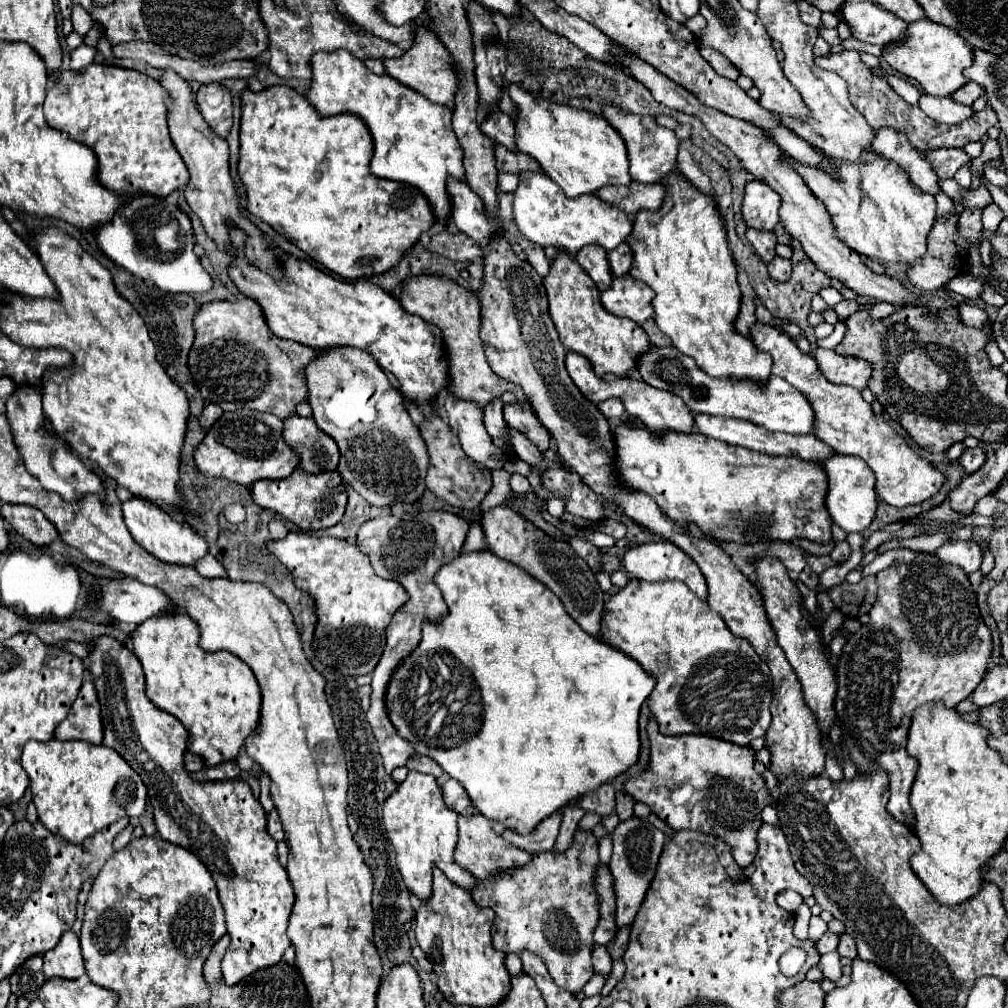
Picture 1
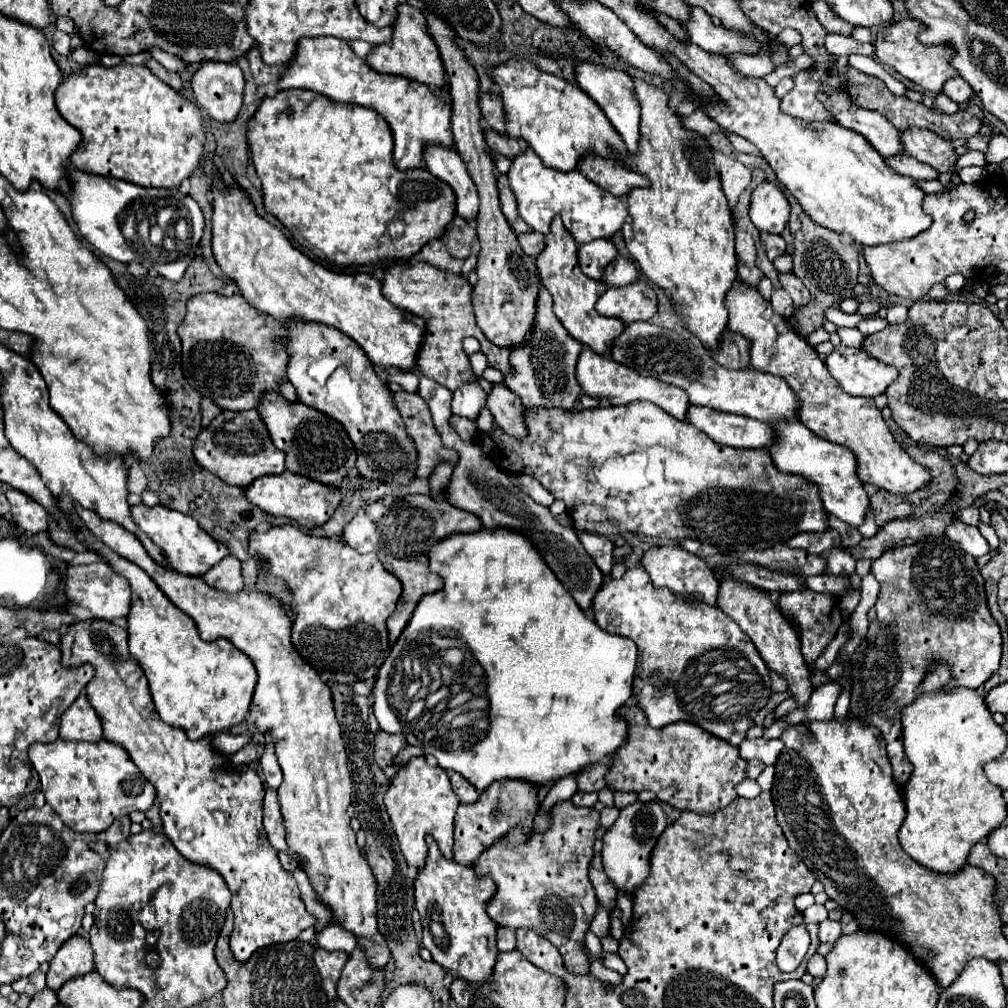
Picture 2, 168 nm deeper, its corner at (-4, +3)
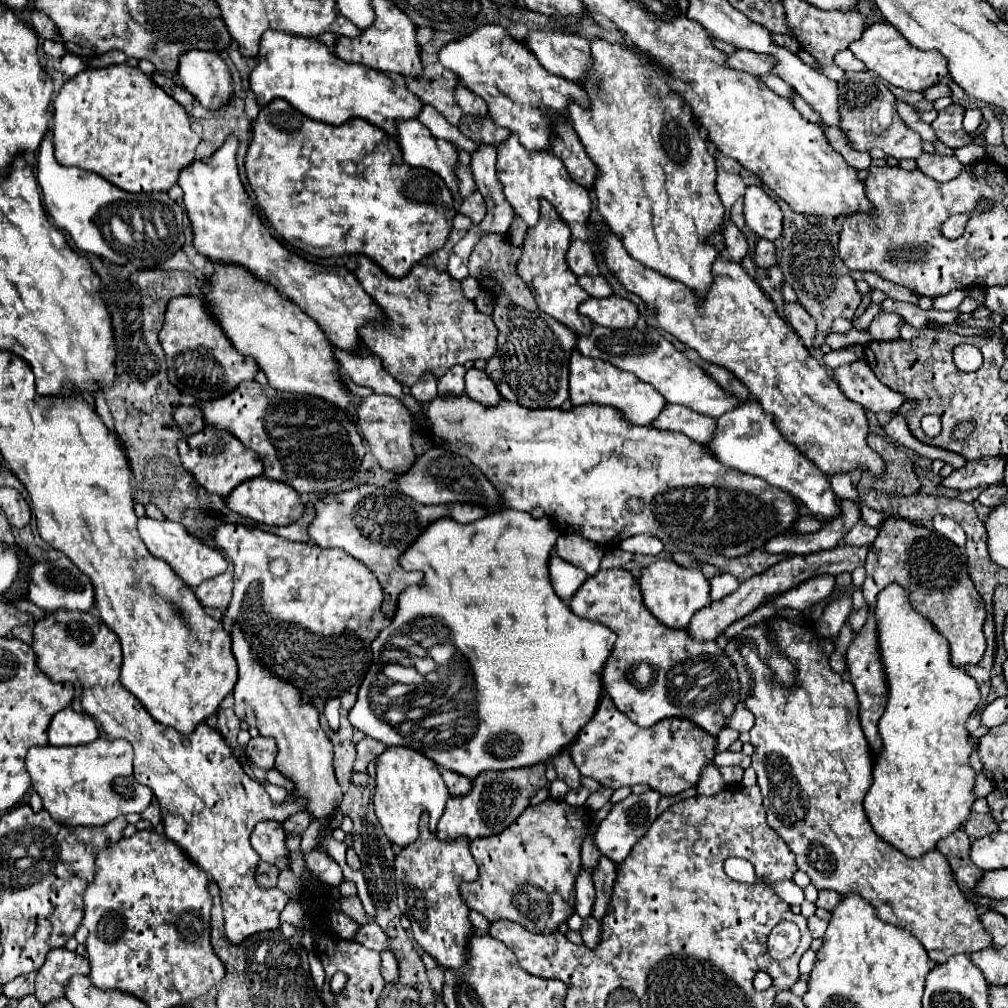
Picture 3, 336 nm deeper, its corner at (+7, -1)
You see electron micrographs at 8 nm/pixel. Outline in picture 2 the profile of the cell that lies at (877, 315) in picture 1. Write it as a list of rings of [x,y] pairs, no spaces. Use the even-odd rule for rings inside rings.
[[[896,305],[896,307],[890,307],[888,309],[888,323],[904,323],[908,317],[908,307],[906,305]]]

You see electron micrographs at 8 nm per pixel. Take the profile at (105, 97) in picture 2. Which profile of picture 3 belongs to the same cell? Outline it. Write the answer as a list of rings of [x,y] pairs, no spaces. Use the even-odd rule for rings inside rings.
[[[127,63],[103,69],[85,69],[69,79],[53,101],[53,135],[55,157],[61,165],[93,171],[129,193],[169,191],[177,183],[179,171],[195,159],[195,149],[201,141],[191,129],[187,111],[169,97],[151,79],[151,75]]]

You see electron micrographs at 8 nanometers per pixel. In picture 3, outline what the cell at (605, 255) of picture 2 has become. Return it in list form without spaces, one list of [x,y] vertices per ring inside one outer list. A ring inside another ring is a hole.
[[[571,241],[571,247],[567,251],[567,265],[575,275],[597,275],[597,261],[591,251],[591,245],[585,241]]]

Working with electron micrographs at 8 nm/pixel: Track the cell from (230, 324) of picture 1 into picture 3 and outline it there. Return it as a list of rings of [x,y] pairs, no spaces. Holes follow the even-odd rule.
[[[183,295],[169,301],[165,321],[159,331],[159,343],[167,357],[169,381],[193,399],[213,399],[231,393],[241,381],[251,381],[257,373],[257,361],[237,353],[237,349],[223,335],[219,325],[211,319],[201,297]]]

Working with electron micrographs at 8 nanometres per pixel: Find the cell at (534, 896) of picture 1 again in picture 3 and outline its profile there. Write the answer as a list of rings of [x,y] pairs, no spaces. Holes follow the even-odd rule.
[[[545,799],[543,803],[539,803],[539,805],[531,805],[529,809],[525,809],[525,813],[521,813],[521,817],[519,817],[509,829],[501,831],[499,835],[493,835],[493,837],[481,837],[481,839],[477,839],[477,841],[471,841],[471,853],[473,853],[477,865],[479,865],[479,877],[477,877],[475,881],[471,881],[471,883],[465,883],[465,881],[463,881],[463,883],[459,885],[459,891],[461,891],[463,901],[467,903],[469,909],[479,911],[489,923],[493,923],[493,921],[501,921],[501,919],[507,919],[507,921],[515,921],[515,923],[523,925],[523,927],[529,929],[531,933],[543,933],[543,935],[547,935],[547,933],[555,931],[555,929],[559,927],[559,923],[567,921],[569,915],[575,911],[575,877],[577,877],[579,867],[581,867],[581,843],[583,843],[583,839],[585,839],[585,835],[587,835],[587,831],[589,831],[591,821],[593,821],[593,817],[591,817],[591,809],[589,809],[589,807],[573,807],[573,805],[567,805],[565,801]]]

